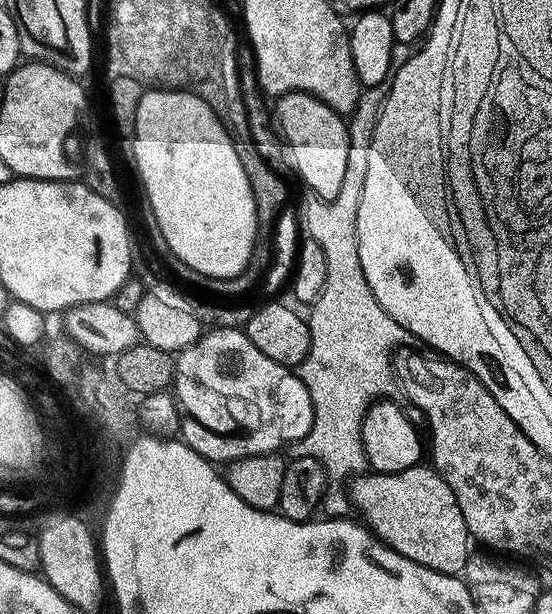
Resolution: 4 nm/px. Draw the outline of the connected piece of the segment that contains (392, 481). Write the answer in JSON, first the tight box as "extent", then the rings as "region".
{"extent":[350,464,472,575],"region":[[[419,464],[406,468],[398,473],[378,474],[365,472],[357,475],[351,481],[350,500],[353,507],[362,512],[365,525],[376,535],[378,539],[394,548],[400,555],[414,560],[419,566],[424,566],[440,574],[459,575],[465,566],[472,545],[472,537],[466,528],[465,517],[458,505],[458,500],[453,489],[446,484],[445,480],[435,467],[428,464]]]}

